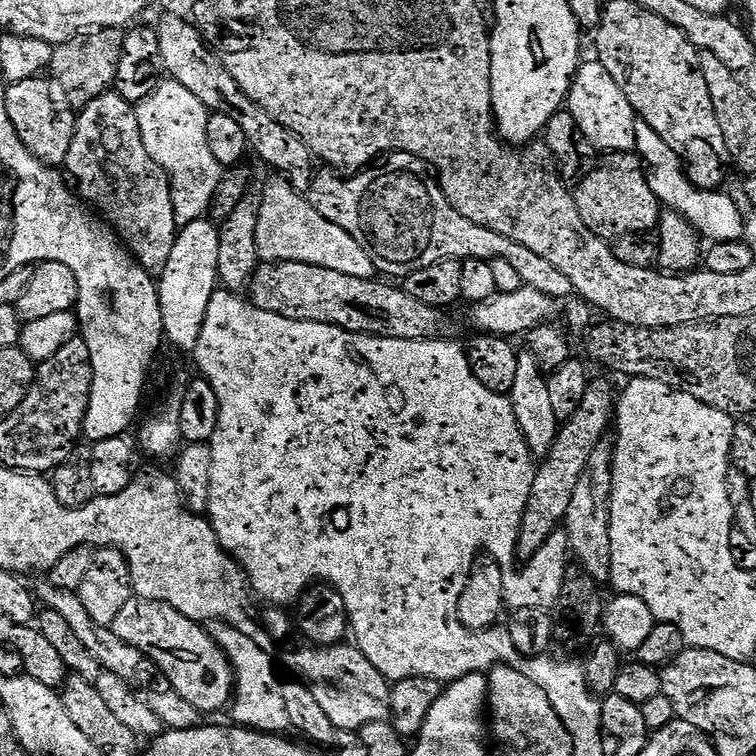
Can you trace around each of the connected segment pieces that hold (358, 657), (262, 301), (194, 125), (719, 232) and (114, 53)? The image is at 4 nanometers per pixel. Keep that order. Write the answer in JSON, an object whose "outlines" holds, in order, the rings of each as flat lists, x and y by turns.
{"outlines":[[[308,642,302,643,297,652,284,648,280,652,280,660,292,672,301,676,299,679,306,685,326,718,341,733,359,733,367,724,384,720,390,708,390,684,368,659,361,654,359,648,341,642,336,647,315,647]],[[264,262,252,275,250,300,256,307,287,320,329,324,334,328,363,336,388,336,392,340,435,340,441,335,440,327,444,324,445,316,441,309,426,306,426,302,418,302,416,298,406,294,403,287,391,288,390,285,379,284,378,281,376,278,350,278,349,275,338,274,336,270,326,270,309,264]],[[168,78,157,83,153,92,135,105,138,126,146,154,150,154,157,168,168,177,172,185,172,201,176,218,181,225,199,220,211,209,220,185,222,169,214,154,210,154,210,142,206,138,206,126,210,115,205,101,194,98,186,86]],[[640,122,636,125,634,151,644,161,650,188,654,190,661,205,675,215,685,216,705,241,735,244,745,239,744,216,740,213,739,206,727,196,727,191,699,188,695,180,688,178,684,163,676,157,674,150,670,150,670,146,666,146,666,142,662,142,646,123]],[[107,28,53,47,50,72,56,75,57,82,64,87,65,98,76,110,84,109,94,98,104,95,115,85,116,71,123,54,124,37,123,31]]]}

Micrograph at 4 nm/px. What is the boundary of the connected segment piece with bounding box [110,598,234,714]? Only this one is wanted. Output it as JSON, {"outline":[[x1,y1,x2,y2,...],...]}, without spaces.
{"outline":[[134,598,122,606,118,618,110,625,110,632,123,644,137,648,155,667,157,664,172,683,169,684,171,691,194,706,194,710,201,714,220,712,227,704,229,707,234,696,234,668,200,628,203,627,197,621,178,614,174,606]]}

